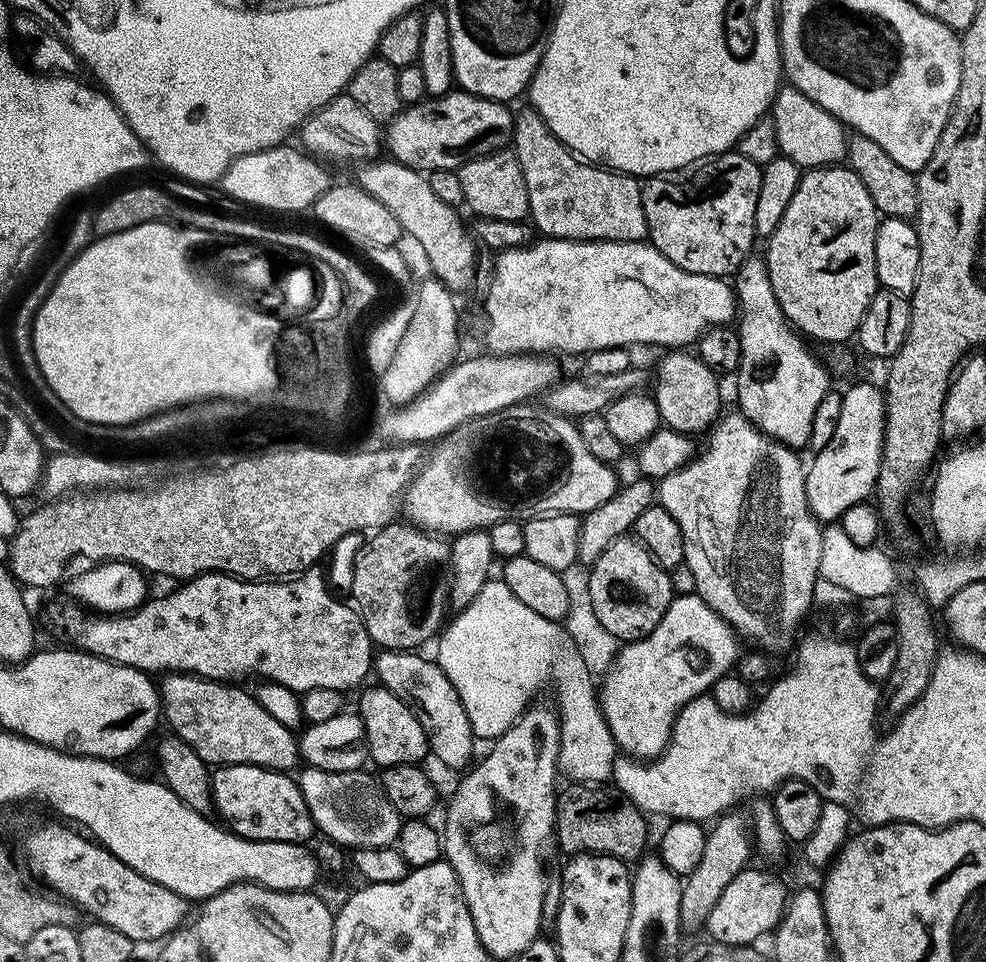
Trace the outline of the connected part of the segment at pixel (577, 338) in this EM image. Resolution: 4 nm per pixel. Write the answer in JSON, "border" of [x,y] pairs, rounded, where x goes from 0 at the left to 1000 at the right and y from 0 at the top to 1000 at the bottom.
{"border":[[[548,247],[535,255],[533,258],[517,258],[502,267],[503,280],[499,283],[499,292],[495,295],[495,305],[491,308],[491,328],[495,332],[495,342],[491,345],[491,353],[495,357],[494,365],[505,370],[525,370],[528,368],[564,368],[560,366],[573,366],[576,370],[587,371],[589,368],[598,366],[609,366],[612,362],[637,362],[641,358],[666,358],[670,364],[694,364],[702,358],[705,359],[710,350],[715,345],[719,345],[722,341],[729,341],[731,339],[738,339],[747,332],[748,317],[747,309],[743,296],[737,290],[729,287],[717,287],[716,285],[700,285],[696,281],[692,281],[688,277],[684,277],[684,272],[680,272],[671,263],[666,260],[659,252],[650,252],[647,249],[640,249],[639,252],[623,252],[622,249],[562,249],[559,247]]]}

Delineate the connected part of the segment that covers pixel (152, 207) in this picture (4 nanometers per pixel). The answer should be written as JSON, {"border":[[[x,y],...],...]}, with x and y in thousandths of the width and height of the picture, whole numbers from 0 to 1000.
{"border":[[[146,189],[139,190],[135,199],[129,199],[122,204],[122,208],[117,208],[112,212],[101,225],[101,232],[96,235],[96,240],[101,245],[115,245],[124,239],[136,239],[136,235],[145,233],[157,233],[159,231],[173,231],[180,235],[190,235],[211,239],[223,247],[238,247],[240,251],[248,249],[269,249],[271,254],[283,256],[285,259],[299,258],[301,262],[309,262],[315,266],[317,271],[334,274],[341,279],[345,274],[345,262],[337,254],[332,254],[329,249],[324,249],[320,245],[315,245],[312,241],[291,241],[288,237],[267,237],[264,233],[259,233],[256,229],[238,229],[235,225],[222,225],[219,220],[206,220],[203,216],[194,216],[191,212],[186,212],[183,208],[177,208],[170,200],[165,200],[162,195],[153,195]]]}

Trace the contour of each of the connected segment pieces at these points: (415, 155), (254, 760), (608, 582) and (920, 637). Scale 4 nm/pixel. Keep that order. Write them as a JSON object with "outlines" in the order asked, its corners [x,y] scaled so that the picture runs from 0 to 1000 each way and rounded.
{"outlines":[[[[459,94],[450,100],[431,102],[427,108],[415,108],[391,129],[391,158],[397,165],[421,179],[431,181],[440,178],[465,177],[481,164],[489,164],[498,158],[514,155],[520,149],[523,121],[514,107],[494,104],[470,94]]],[[[176,699],[161,708],[160,722],[165,747],[174,756],[171,758],[212,796],[253,794],[295,804],[305,793],[301,762],[266,738],[259,722],[246,719],[238,710]]],[[[644,559],[623,562],[611,572],[611,580],[598,588],[598,623],[602,626],[602,638],[606,638],[606,647],[631,667],[658,661],[663,651],[671,647],[683,619],[678,591],[670,588]]],[[[933,617],[926,619],[914,622],[913,633],[909,636],[909,644],[907,643],[911,684],[904,703],[899,708],[900,714],[905,714],[905,720],[901,723],[901,740],[905,746],[912,746],[932,728],[943,709],[951,681],[949,657],[945,654],[946,633]]]]}

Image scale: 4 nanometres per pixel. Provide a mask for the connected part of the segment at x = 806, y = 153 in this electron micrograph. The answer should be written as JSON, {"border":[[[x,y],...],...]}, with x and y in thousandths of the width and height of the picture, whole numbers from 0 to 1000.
{"border":[[[802,89],[792,90],[783,106],[781,122],[788,132],[790,161],[806,168],[813,177],[848,173],[860,161],[860,141],[857,130],[817,98]]]}

